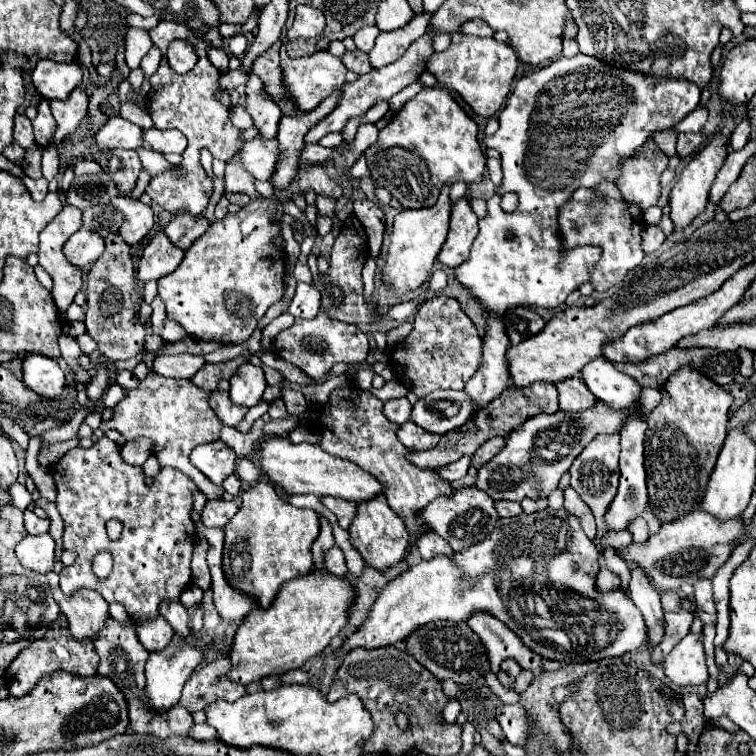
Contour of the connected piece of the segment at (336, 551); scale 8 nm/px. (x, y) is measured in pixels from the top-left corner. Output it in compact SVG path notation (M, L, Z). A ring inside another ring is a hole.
M333 546L327 554L325 554L325 568L329 574L333 576L347 576L347 566L345 566L345 558L341 554L341 548L339 546Z

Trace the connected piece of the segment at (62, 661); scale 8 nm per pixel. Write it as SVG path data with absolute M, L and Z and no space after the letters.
M59 616L55 620L55 628L51 628L49 634L45 634L45 638L41 638L39 642L33 642L31 646L27 646L17 656L17 660L9 666L9 670L5 670L5 680L9 686L9 694L19 698L19 696L25 696L37 684L37 680L41 676L57 672L57 670L65 670L65 672L71 672L77 676L93 676L97 672L97 662L99 662L99 658L93 650L93 642L75 640L65 622L65 616Z

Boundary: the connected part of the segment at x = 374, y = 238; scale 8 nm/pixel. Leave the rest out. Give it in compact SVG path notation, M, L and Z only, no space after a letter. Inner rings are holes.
M358 199L353 203L353 213L360 221L367 236L369 253L373 258L379 254L385 231L385 217L378 204L368 199Z

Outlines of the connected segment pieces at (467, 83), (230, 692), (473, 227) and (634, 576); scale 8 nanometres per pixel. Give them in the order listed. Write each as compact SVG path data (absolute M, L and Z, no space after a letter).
M453 32L451 46L445 52L435 52L429 58L427 72L431 72L439 84L459 92L477 116L489 120L503 108L507 94L511 92L517 66L517 54L509 44L497 42L495 38L479 38L463 32Z
M219 658L211 664L201 666L201 672L195 672L189 678L189 684L185 684L181 706L185 706L189 712L199 712L215 700L233 702L241 698L247 692L247 688L229 682L229 678L225 678L225 670L229 670L227 658Z
M461 198L453 204L451 210L451 224L449 224L449 236L437 256L437 260L443 266L455 268L461 262L465 262L469 258L471 252L471 244L477 236L479 228L477 228L477 216L473 214L469 200Z
M633 566L633 570L629 572L631 572L631 580L627 584L627 592L635 602L635 606L641 610L641 614L645 616L645 622L649 624L649 646L655 646L661 642L665 634L659 590L649 582L647 574L641 568Z

